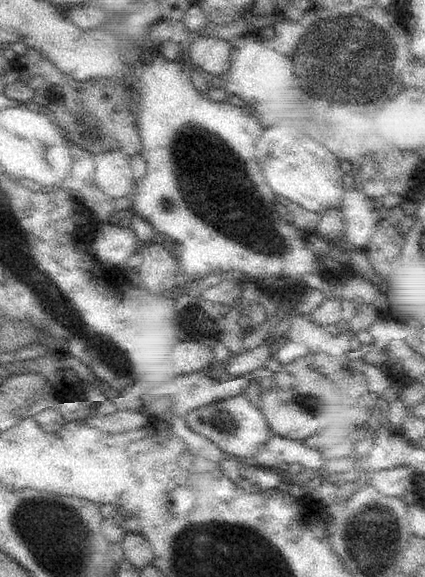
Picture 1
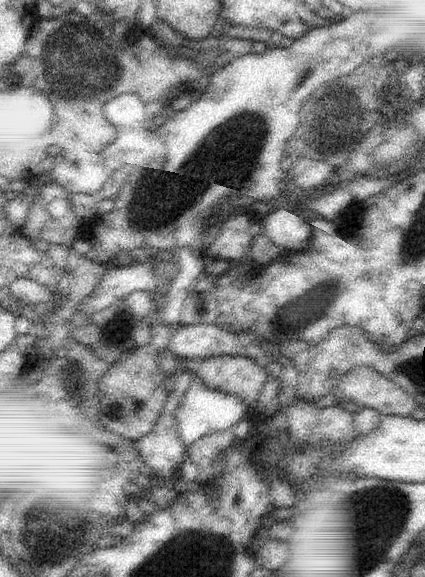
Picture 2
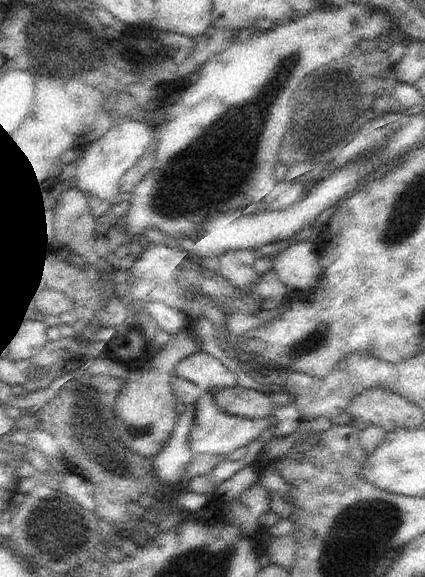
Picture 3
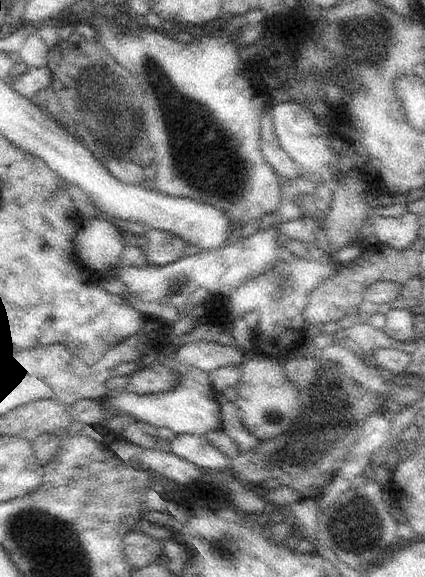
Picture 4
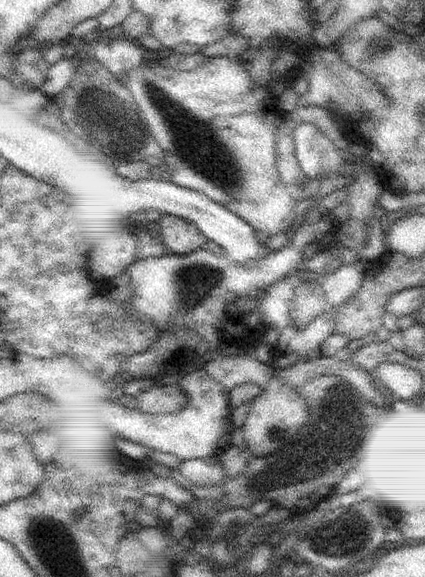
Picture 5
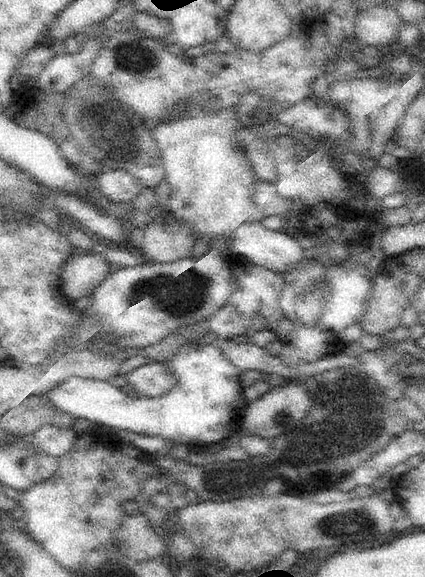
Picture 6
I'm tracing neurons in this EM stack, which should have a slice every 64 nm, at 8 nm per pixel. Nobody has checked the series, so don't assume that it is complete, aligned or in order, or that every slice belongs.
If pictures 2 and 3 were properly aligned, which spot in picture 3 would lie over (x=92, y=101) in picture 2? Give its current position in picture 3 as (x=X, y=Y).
(x=81, y=89)

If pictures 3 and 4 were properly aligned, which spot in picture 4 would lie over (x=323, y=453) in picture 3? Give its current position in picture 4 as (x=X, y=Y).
(x=92, y=456)

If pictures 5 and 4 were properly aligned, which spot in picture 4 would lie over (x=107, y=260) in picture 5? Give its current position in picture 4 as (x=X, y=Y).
(x=87, y=253)

